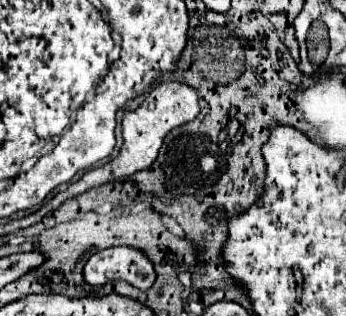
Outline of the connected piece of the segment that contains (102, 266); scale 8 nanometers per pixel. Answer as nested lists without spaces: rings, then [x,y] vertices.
[[[111,247],[89,257],[83,267],[83,279],[93,287],[125,279],[133,287],[147,291],[155,283],[155,271],[151,261],[137,249]]]

